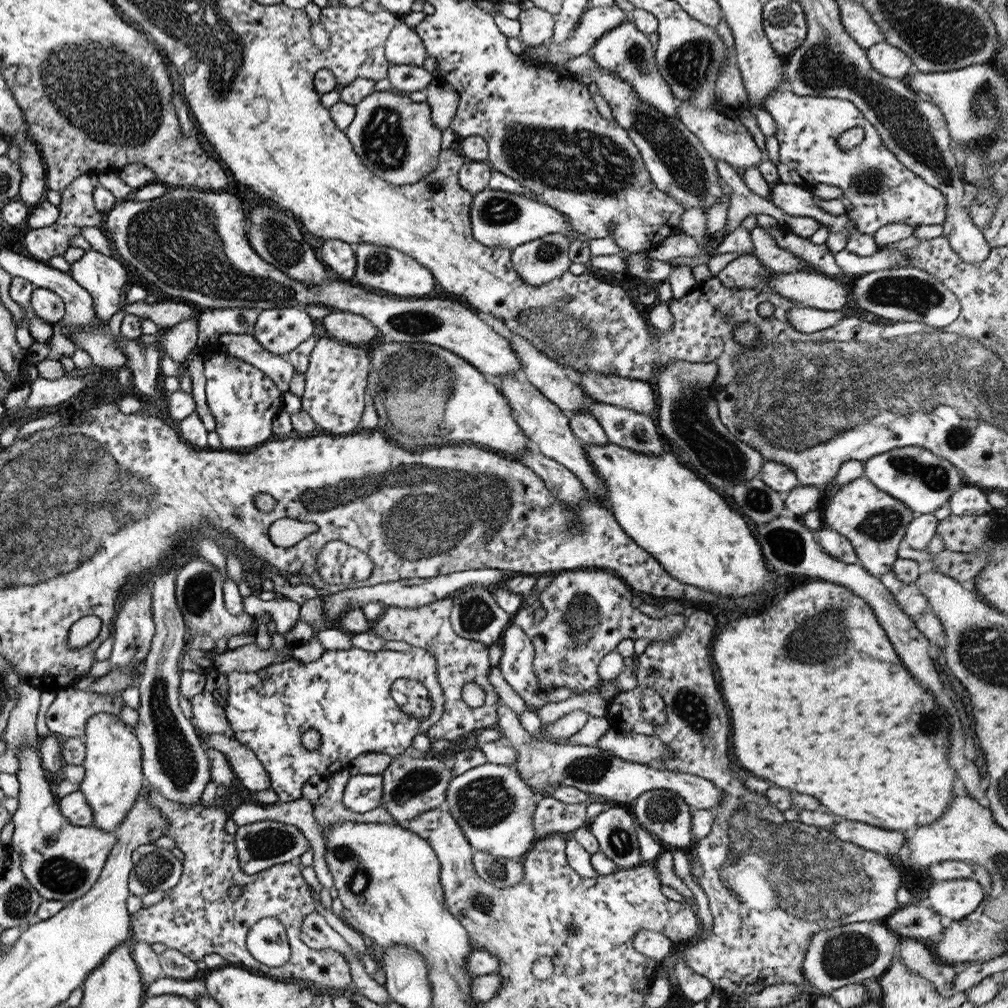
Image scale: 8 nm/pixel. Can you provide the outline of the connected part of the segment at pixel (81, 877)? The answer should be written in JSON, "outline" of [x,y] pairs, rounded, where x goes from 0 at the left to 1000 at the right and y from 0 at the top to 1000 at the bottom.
{"outline":[[[19,740],[17,802],[11,809],[13,824],[8,840],[19,847],[28,878],[44,893],[67,896],[80,890],[96,873],[113,833],[111,825],[91,819],[71,819],[59,806],[57,792],[41,762],[36,740]]]}

